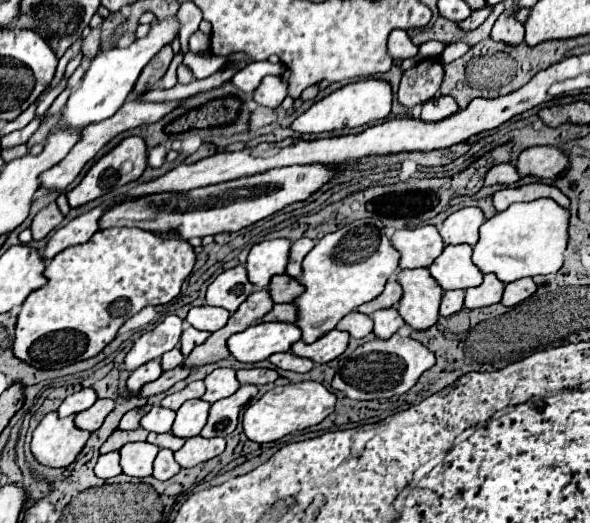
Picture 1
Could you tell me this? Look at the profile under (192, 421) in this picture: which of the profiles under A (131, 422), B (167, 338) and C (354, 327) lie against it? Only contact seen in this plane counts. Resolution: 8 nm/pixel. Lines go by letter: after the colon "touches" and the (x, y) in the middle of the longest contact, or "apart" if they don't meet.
A: apart
B: apart
C: apart

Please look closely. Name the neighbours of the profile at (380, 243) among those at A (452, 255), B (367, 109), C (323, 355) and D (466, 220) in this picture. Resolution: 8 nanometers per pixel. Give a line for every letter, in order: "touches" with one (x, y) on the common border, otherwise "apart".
A: apart
B: apart
C: touches (317, 338)
D: apart

